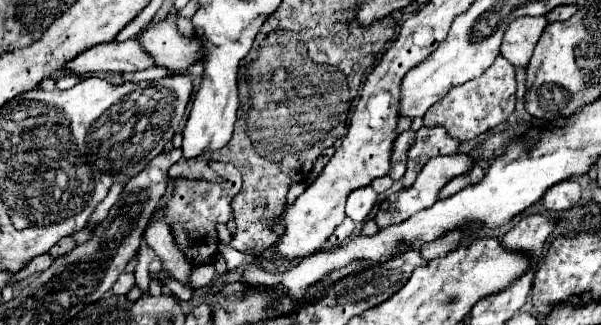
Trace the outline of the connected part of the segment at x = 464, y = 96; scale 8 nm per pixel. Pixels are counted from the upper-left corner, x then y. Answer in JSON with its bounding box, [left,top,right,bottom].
[424,56,516,142]

